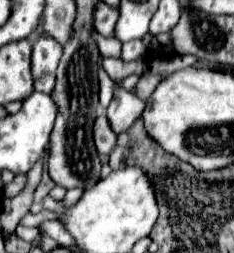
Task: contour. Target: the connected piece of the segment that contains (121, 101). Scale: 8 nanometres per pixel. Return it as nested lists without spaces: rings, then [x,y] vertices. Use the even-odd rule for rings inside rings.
[[[116,87],[114,91],[114,99],[112,103],[108,105],[108,121],[110,121],[110,127],[116,135],[120,133],[126,133],[136,119],[142,117],[142,111],[144,111],[144,101],[138,99],[136,95],[128,93],[128,91],[122,91],[120,87]]]

